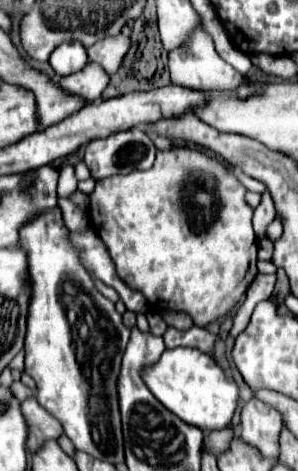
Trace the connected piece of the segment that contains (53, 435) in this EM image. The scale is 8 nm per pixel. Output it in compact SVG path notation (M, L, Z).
M28 397L20 403L20 407L30 427L30 437L26 441L30 453L34 453L46 439L58 439L62 435L62 425L58 423L58 419L54 419L44 407L40 407L36 397Z

